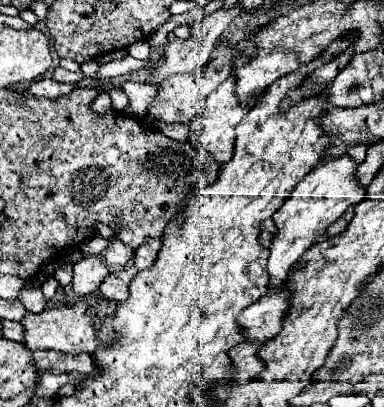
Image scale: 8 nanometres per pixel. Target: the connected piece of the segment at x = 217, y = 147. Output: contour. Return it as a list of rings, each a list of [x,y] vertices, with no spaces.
[[[229,75],[211,95],[207,101],[205,111],[191,121],[191,131],[189,131],[189,141],[201,151],[207,151],[213,155],[213,159],[227,163],[233,155],[233,145],[235,145],[235,127],[240,124],[243,117],[247,115],[257,99],[255,95],[247,97],[245,105],[235,97],[235,75]]]

